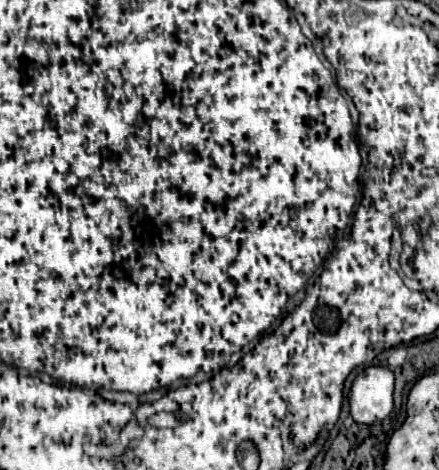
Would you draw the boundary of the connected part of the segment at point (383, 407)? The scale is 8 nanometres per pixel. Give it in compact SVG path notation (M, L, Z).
M370 366L352 382L350 388L350 416L358 424L374 424L384 420L394 406L394 374L390 368Z

